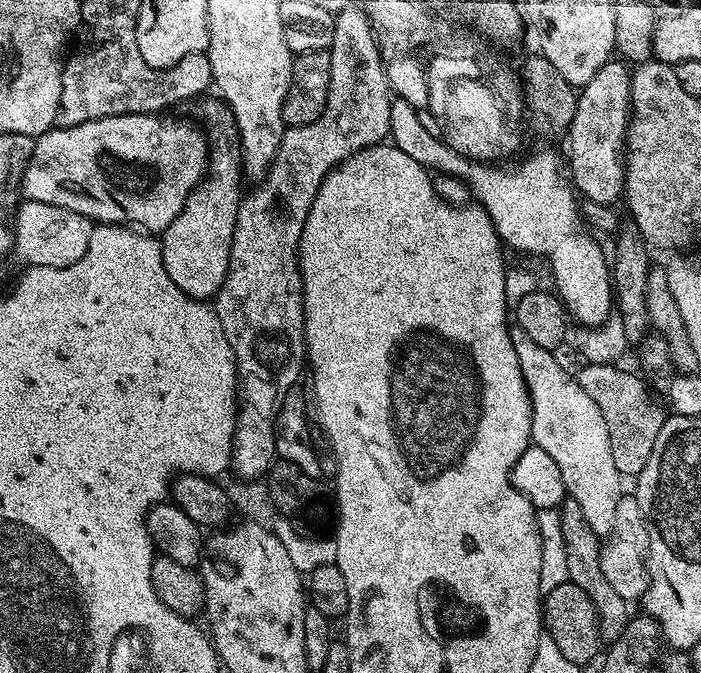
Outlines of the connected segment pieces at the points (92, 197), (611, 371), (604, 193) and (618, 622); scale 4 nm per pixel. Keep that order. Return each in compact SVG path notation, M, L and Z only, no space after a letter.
M172 114L111 116L82 122L69 128L51 127L35 137L34 154L24 171L20 191L24 200L50 202L82 214L96 224L135 226L148 234L160 234L182 214L188 196L208 171L210 141L205 129L188 120L175 120Z
M585 363L583 367L578 372L578 381L582 390L590 394L602 412L610 436L610 454L614 454L614 462L619 467L621 477L635 478L639 476L640 469L646 466L646 462L650 462L650 450L654 450L658 430L662 430L666 419L665 409L660 409L652 400L644 400L644 392L640 389L641 377L635 371L627 372L615 363Z
M613 58L579 89L574 118L566 125L570 180L581 197L611 206L623 197L624 159L631 120L632 73L623 59Z
M565 497L564 503L559 508L560 525L562 526L563 545L566 553L566 570L568 581L586 591L591 602L595 606L595 612L599 615L599 632L601 641L611 644L618 639L630 619L629 603L619 597L615 589L606 579L602 571L600 549L602 542L600 537L594 534L589 522L583 517L583 511L579 509L578 502L572 497Z

